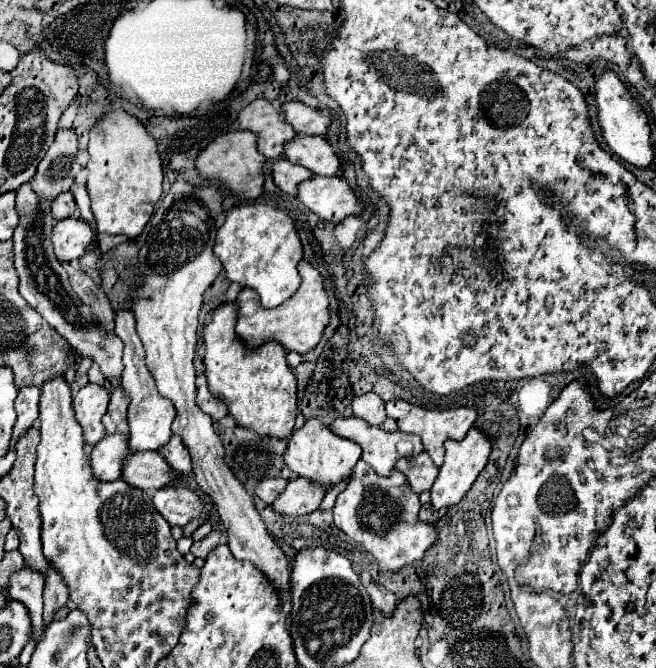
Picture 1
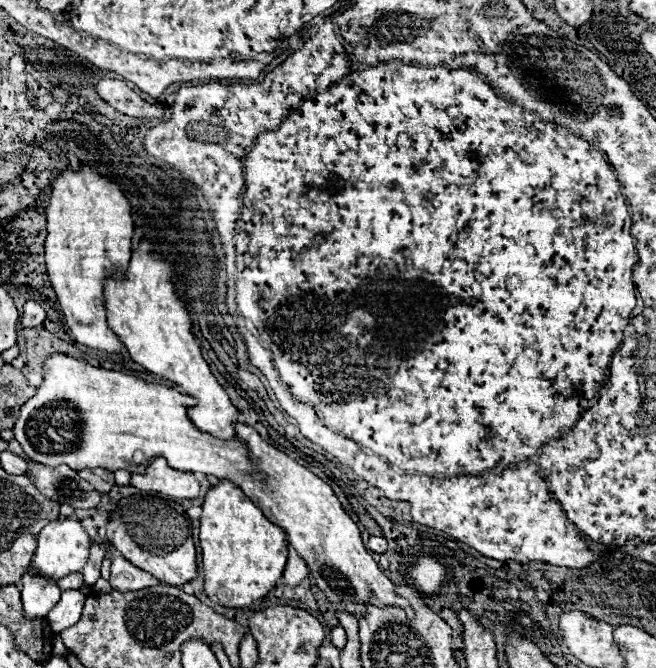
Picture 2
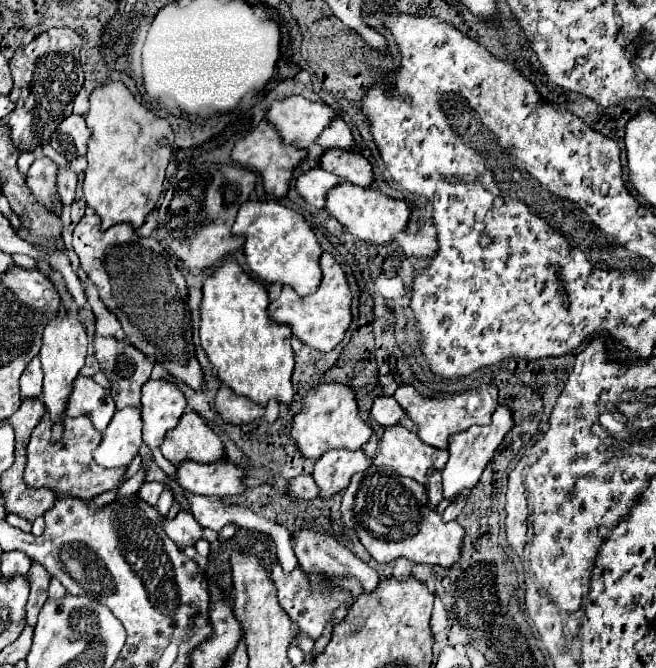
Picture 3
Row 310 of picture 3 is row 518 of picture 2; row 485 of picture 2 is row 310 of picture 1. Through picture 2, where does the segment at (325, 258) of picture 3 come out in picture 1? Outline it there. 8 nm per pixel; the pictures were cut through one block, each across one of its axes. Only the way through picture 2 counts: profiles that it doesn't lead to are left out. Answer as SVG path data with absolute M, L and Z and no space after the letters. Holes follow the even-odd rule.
M302 260L298 264L298 274L302 278L302 284L296 290L296 294L292 298L288 298L284 304L280 304L276 308L270 308L270 310L260 308L260 304L256 304L256 294L254 292L248 292L248 288L240 290L240 294L234 302L236 304L236 314L238 314L236 334L240 336L240 340L248 348L256 350L266 342L278 342L288 352L294 350L298 354L304 354L318 344L318 340L322 338L322 332L328 324L328 296L322 288L322 276L308 262Z

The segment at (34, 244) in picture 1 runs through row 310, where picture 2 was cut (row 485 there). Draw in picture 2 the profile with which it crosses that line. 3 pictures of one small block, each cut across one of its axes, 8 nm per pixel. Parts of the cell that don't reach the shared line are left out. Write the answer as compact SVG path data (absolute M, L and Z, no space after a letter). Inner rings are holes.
M28 460L28 476L36 482L38 490L50 498L56 500L60 504L70 504L74 508L96 508L102 500L102 494L98 490L94 490L86 480L82 480L76 470L68 468L66 464L58 466L58 468L48 468L48 466L38 466L36 470L36 462Z

